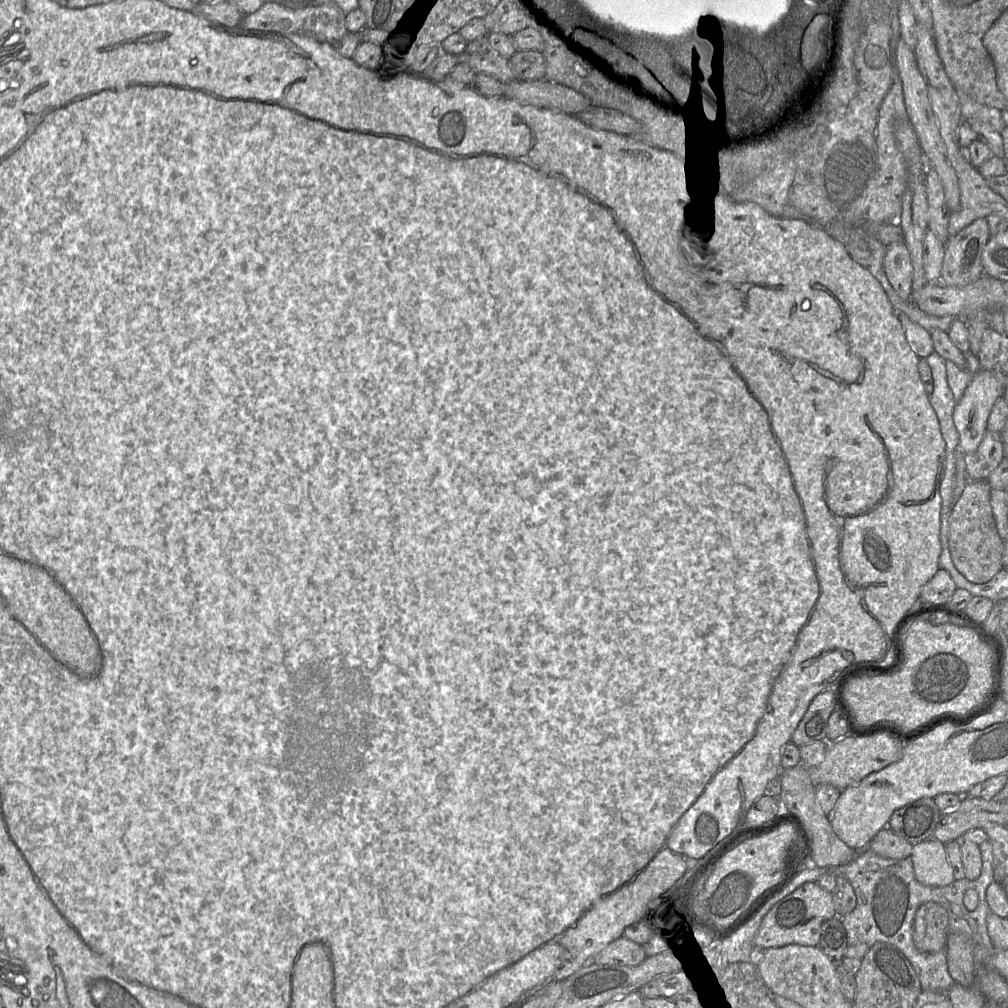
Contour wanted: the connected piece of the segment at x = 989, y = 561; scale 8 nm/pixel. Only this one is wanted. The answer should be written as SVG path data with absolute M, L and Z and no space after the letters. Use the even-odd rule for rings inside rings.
M988 480L968 483L957 500L950 516L949 550L958 571L970 582L984 584L1003 569L1004 542L993 515Z

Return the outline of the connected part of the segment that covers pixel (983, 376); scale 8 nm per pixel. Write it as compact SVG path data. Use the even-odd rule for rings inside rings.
M980 369L973 374L962 398L953 411L959 445L965 453L976 451L987 431L995 402L1003 396L1005 381L996 373Z

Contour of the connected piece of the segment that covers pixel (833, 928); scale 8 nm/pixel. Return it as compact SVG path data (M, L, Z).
M836 915L823 923L817 947L835 966L841 965L848 947L847 934L841 917Z

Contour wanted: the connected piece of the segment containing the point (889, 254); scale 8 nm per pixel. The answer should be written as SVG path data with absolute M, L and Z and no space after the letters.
M904 242L886 247L882 262L884 273L896 294L911 301L913 265L910 252Z

